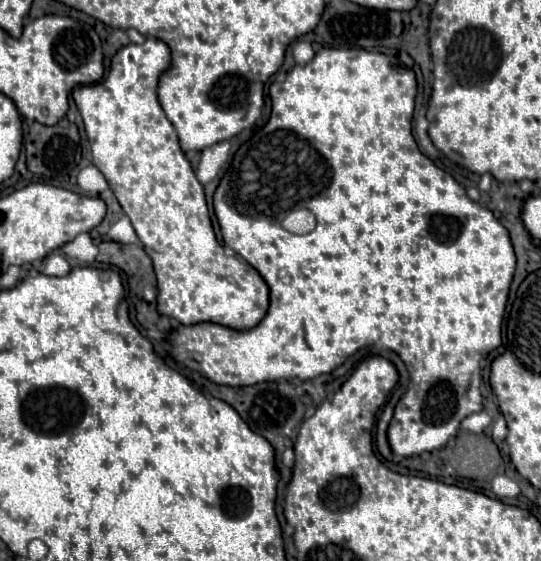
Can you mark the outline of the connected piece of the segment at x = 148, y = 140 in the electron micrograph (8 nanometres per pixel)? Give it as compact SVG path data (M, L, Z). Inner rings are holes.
M148 37L142 45L130 43L122 47L118 55L114 55L110 73L104 81L82 85L72 93L76 107L84 119L92 149L92 163L100 169L100 173L104 173L112 193L116 195L124 213L130 217L144 251L152 259L158 279L158 311L182 325L210 321L238 331L252 329L260 323L268 309L268 285L252 265L248 265L238 255L230 256L225 245L216 241L204 199L204 189L178 145L174 125L168 121L158 103L158 77L168 65L168 45L160 39Z

